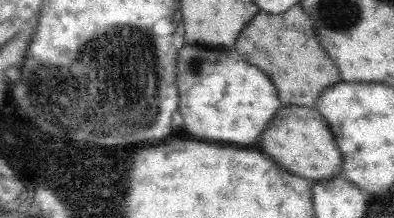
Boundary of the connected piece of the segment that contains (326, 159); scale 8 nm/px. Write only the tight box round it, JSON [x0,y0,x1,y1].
[261,107,343,179]

